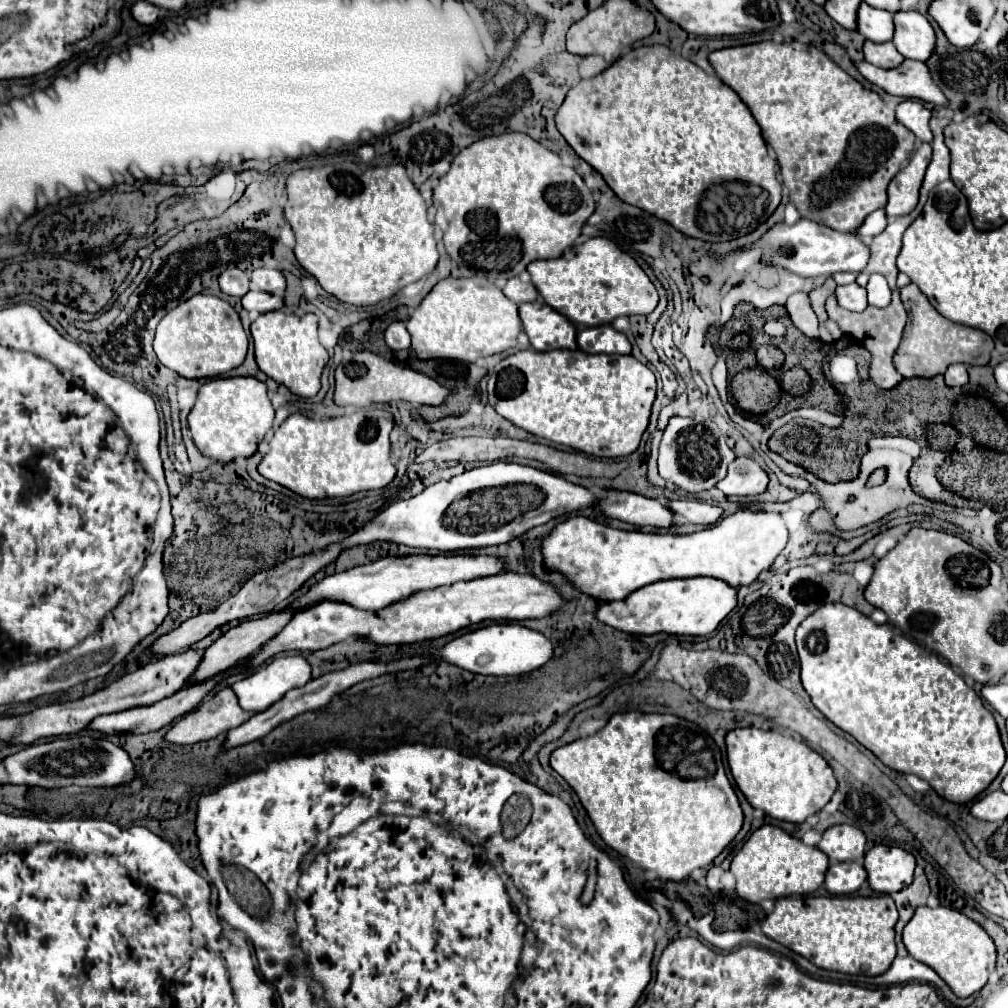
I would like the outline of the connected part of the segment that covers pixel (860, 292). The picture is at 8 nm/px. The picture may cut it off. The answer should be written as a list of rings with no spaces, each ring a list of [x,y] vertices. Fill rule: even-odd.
[[[859,284],[837,286],[835,296],[837,296],[837,304],[851,312],[862,312],[868,306],[866,289]]]

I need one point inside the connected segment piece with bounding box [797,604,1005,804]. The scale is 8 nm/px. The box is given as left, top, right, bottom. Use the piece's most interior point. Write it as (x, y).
(913, 712)

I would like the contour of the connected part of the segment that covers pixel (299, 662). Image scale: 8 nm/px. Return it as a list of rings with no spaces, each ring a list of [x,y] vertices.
[[[281,656],[271,660],[267,666],[261,666],[259,670],[251,672],[247,678],[233,684],[233,690],[239,698],[239,704],[243,710],[263,712],[277,700],[281,700],[289,690],[299,688],[311,680],[311,664],[303,656]]]

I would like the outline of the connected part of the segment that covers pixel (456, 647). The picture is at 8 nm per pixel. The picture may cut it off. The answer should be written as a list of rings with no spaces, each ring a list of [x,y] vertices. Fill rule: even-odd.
[[[503,622],[503,624],[489,624],[477,630],[471,630],[455,640],[451,640],[447,646],[443,646],[437,656],[447,660],[449,664],[455,664],[463,670],[485,674],[485,676],[521,676],[529,674],[543,664],[547,664],[553,656],[553,644],[551,640],[531,630],[519,622]]]

